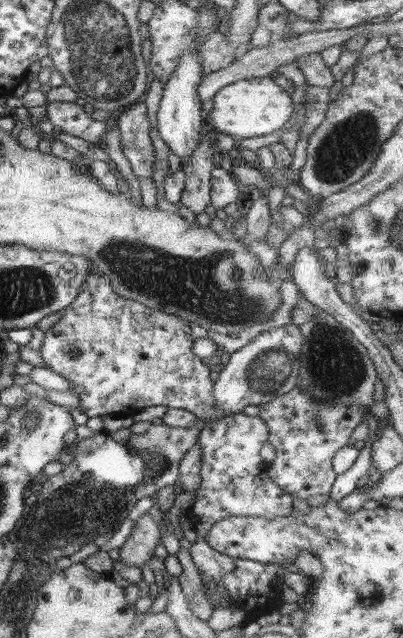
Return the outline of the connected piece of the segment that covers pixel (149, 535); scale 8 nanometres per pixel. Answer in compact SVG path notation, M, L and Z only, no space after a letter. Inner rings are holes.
M144 514L136 520L126 543L119 549L122 562L142 567L145 562L155 557L156 546L161 542L161 530L156 526L150 514Z

